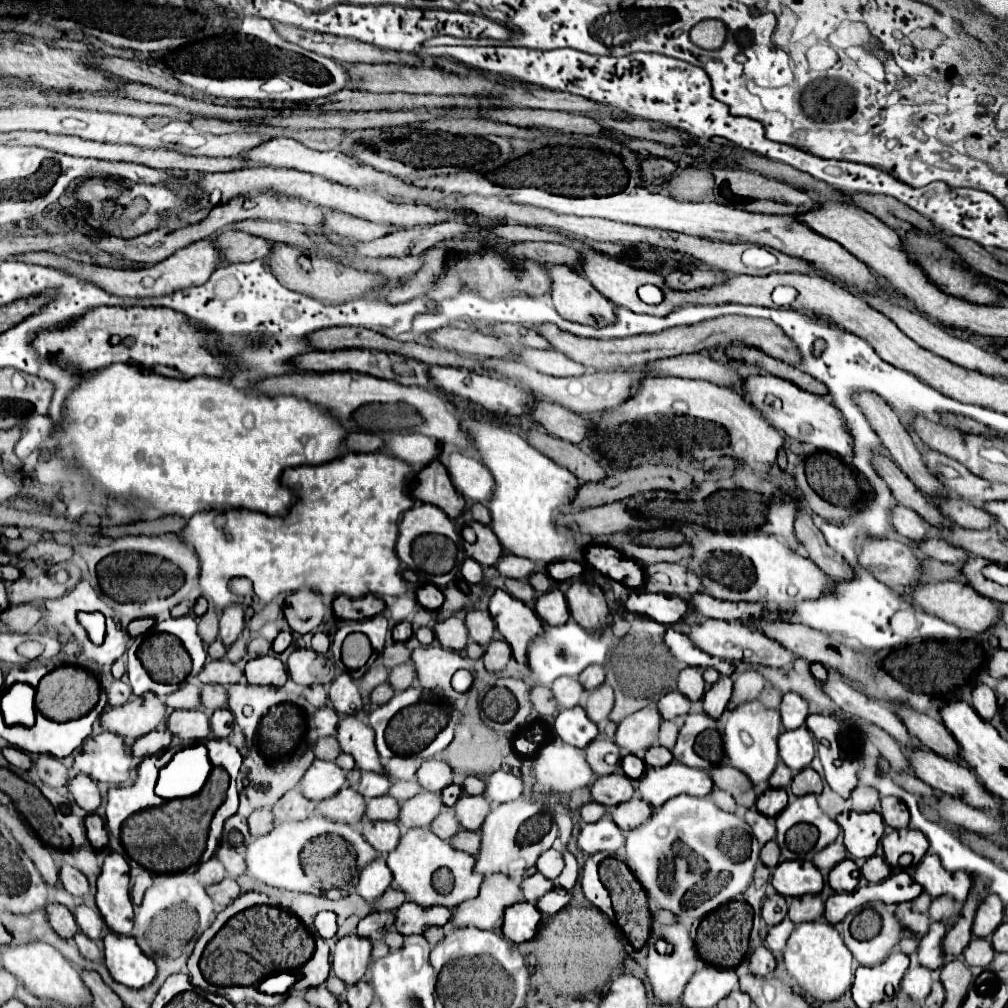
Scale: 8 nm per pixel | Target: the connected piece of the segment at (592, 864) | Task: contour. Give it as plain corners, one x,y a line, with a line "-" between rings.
598,852
594,856
590,856
584,864
584,870
582,870
582,890
584,890
584,896
600,910
604,912
610,920
614,920
614,912
612,912
612,904
610,904
610,894
608,890
604,888
604,884
600,882
598,878
598,866
600,862
606,858
608,854
604,852

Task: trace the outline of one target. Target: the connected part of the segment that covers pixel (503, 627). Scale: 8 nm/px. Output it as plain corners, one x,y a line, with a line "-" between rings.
496,590
490,598
490,616
494,618
498,632
512,646
514,660
518,664
526,664
530,642
544,632
544,622
540,616
504,590

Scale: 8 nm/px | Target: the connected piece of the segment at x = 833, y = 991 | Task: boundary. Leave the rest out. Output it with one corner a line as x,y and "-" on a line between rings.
826,918
796,924
784,950
784,962
786,962
786,970
816,1000
832,1002
852,986
852,978
854,978
854,972
850,968
852,954
844,946
838,930
830,922
826,922

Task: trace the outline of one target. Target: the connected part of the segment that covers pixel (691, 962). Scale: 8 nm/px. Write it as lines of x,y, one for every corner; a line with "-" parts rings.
672,924
672,926
660,926
656,930
658,938
664,938
666,942
670,942
674,946
674,952
672,954
658,954
654,950
654,944
648,942
648,952
646,952
646,974
648,974
648,980
652,984
652,990
654,990
654,996
664,1002
664,1004
672,1004
672,1002
678,1002
682,992
684,992
684,986
688,984
688,980
692,978
694,970
696,970
696,962
698,962
698,954
696,954
696,948
694,948
694,942
690,940
688,936
688,928
682,926
682,924

